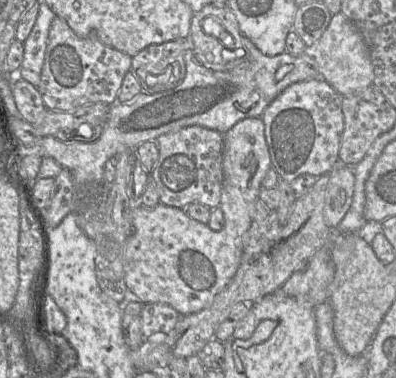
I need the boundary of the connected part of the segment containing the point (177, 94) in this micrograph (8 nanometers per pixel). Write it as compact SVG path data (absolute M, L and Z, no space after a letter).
M245 36L243 44L243 62L226 72L203 66L192 48L188 48L184 56L186 74L176 87L154 94L141 92L131 102L111 104L103 131L95 142L63 142L43 136L40 147L44 156L53 158L63 169L70 171L75 185L96 182L103 180L106 161L121 151L135 150L141 143L154 141L162 134L193 125L224 135L245 118L261 117L265 108L290 85L321 77L310 50L297 56L287 51L267 56Z

